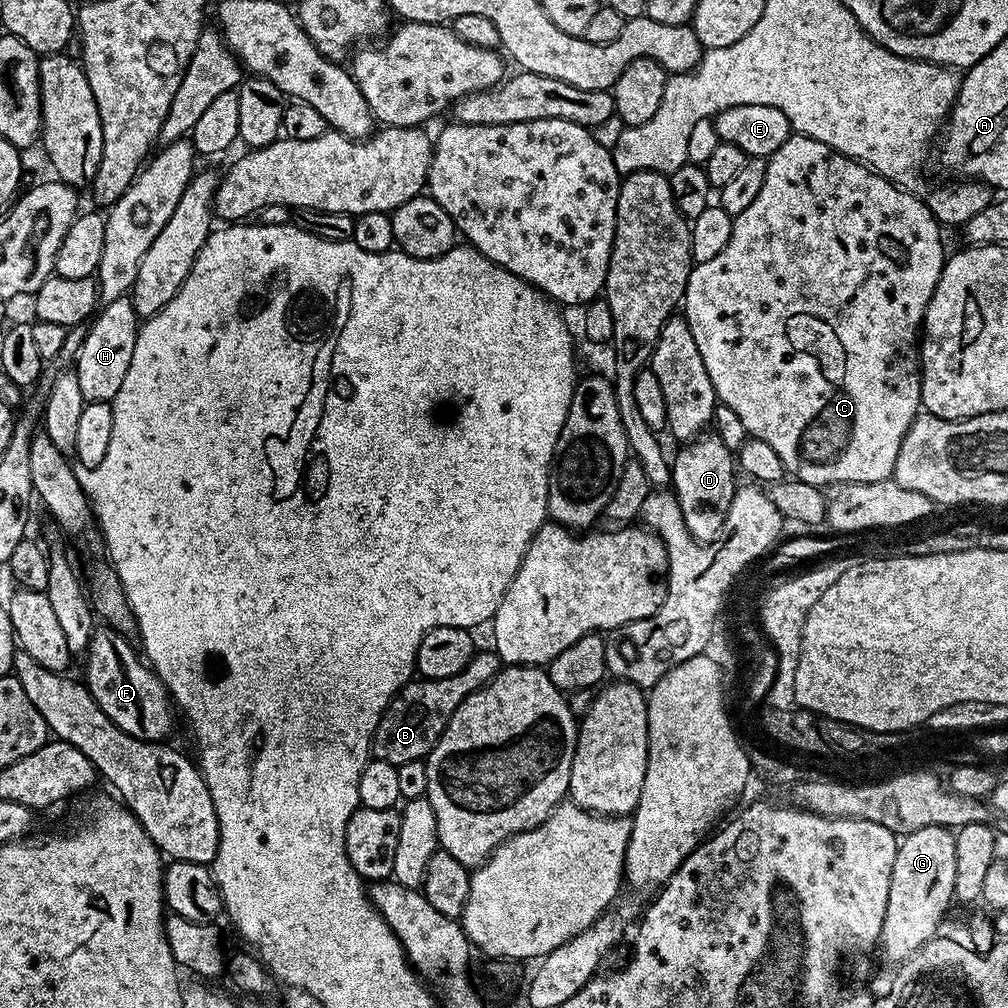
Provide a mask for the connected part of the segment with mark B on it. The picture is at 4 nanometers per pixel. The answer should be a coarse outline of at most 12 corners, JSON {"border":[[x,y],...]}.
{"border":[[478,650],[450,678],[409,680],[382,714],[372,756],[425,759],[454,710],[498,675]]}

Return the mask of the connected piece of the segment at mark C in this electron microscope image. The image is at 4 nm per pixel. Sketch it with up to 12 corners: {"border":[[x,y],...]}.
{"border":[[767,157],[682,317],[817,486],[895,473],[944,269],[921,197]]}

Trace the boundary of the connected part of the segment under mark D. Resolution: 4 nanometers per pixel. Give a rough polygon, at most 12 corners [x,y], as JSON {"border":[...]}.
{"border":[[704,430],[670,460],[695,540],[720,535],[738,487],[733,449]]}

